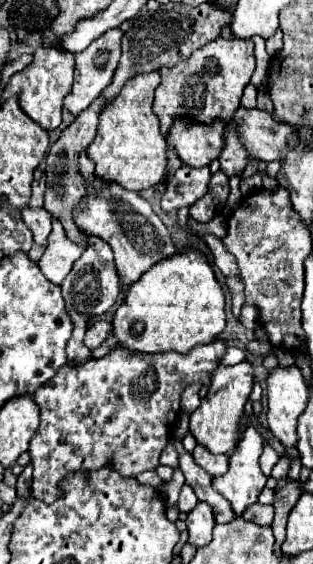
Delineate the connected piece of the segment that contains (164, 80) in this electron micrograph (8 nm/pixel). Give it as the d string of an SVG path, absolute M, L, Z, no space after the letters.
M218 38L210 44L204 44L184 64L176 64L174 68L162 68L154 104L162 124L162 134L168 134L174 116L190 116L204 124L212 122L214 118L222 118L228 122L234 110L240 106L240 96L252 78L254 64L256 58L252 40Z

